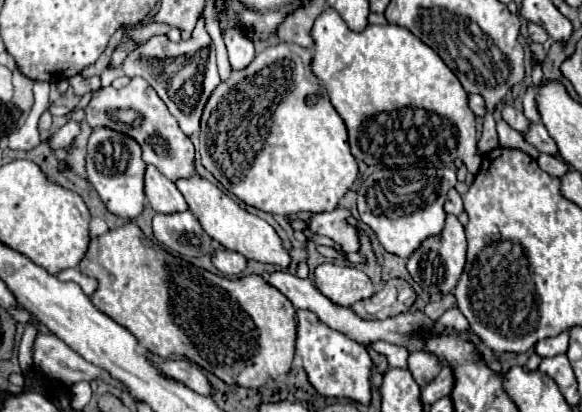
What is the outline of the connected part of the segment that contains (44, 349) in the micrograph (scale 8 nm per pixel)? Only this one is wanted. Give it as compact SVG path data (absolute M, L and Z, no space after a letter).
M39 332L33 342L33 362L39 370L43 370L51 380L63 384L77 384L81 380L103 380L111 386L129 392L117 378L113 378L107 370L85 362L77 352L69 350L65 342L61 342L55 334Z

